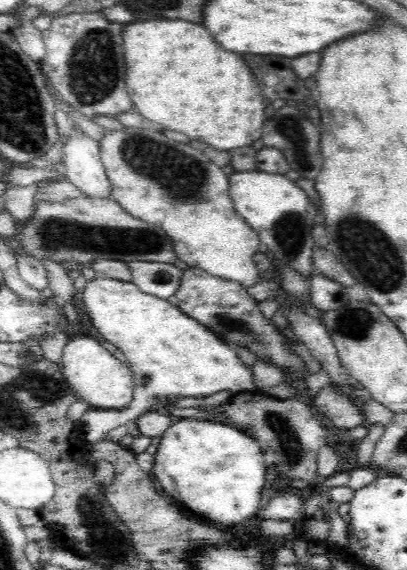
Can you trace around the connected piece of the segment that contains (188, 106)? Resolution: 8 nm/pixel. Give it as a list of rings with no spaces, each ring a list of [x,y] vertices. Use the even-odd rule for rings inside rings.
[[[183,19],[133,22],[122,31],[126,62],[126,89],[134,109],[145,119],[170,131],[188,135],[208,143],[217,151],[230,152],[238,147],[252,146],[262,138],[266,99],[260,95],[256,109],[256,81],[248,65],[234,53],[222,51],[213,35],[202,25]]]

